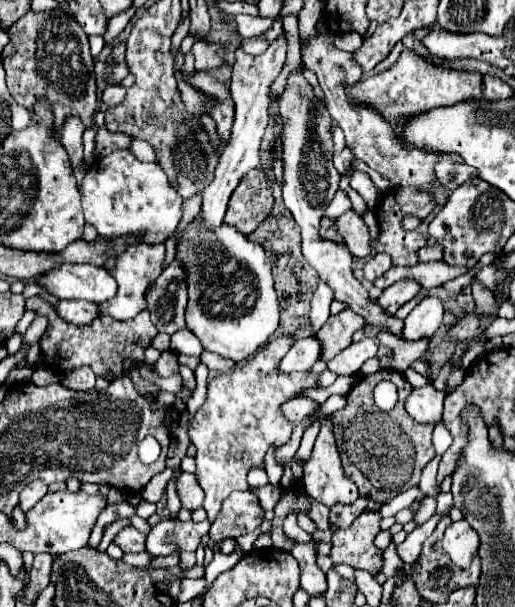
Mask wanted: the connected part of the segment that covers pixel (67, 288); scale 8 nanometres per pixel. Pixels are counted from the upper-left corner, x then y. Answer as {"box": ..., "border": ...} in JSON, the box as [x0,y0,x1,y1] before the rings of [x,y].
{"box":[40,264,118,302],"border":[[[62,264],[54,270],[50,270],[42,280],[40,280],[42,286],[46,286],[46,290],[62,300],[90,300],[90,302],[106,302],[110,298],[116,296],[118,292],[118,284],[116,280],[112,278],[112,274],[106,270],[106,268],[98,268],[98,266],[92,266],[92,264]]]}

